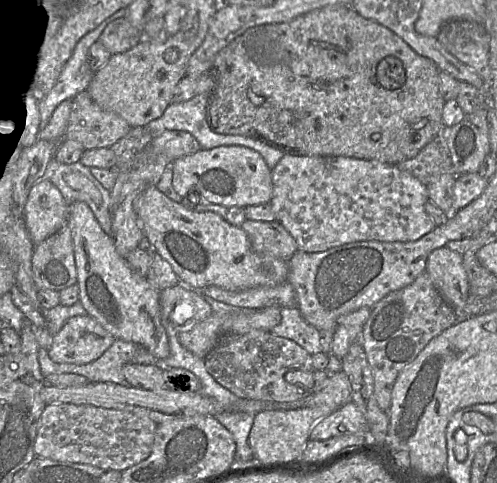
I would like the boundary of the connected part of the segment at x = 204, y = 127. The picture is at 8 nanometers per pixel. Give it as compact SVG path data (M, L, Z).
M198 94L181 103L170 103L159 118L149 122L144 128L152 135L157 135L164 131L187 131L194 136L202 149L232 145L245 146L261 154L270 169L273 169L277 165L285 154L281 149L256 138L243 135L225 135L213 132L207 121L208 103L209 94Z

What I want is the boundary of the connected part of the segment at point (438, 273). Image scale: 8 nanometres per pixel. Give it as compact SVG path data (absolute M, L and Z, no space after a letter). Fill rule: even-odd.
M447 247L438 248L430 253L426 272L438 293L455 313L461 312L470 294L462 255Z

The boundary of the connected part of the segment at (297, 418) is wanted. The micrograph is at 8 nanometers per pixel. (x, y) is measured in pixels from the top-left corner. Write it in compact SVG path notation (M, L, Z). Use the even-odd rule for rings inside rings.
M327 406L302 408L295 410L266 410L254 416L254 422L248 437L248 444L257 462L272 463L300 459L312 427L321 419L337 409Z

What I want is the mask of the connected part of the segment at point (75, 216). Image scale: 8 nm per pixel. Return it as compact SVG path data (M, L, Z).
M83 202L64 206L64 224L69 228L81 302L88 316L96 319L116 340L146 347L160 363L170 354L166 330L161 323L160 290L140 276L121 257L100 229L91 209Z

